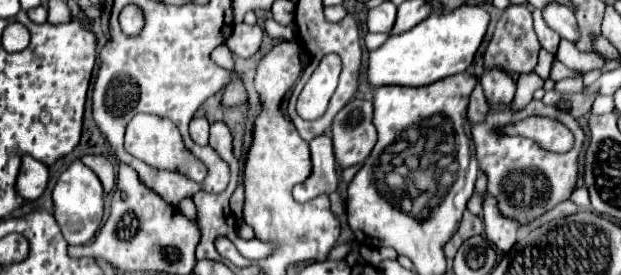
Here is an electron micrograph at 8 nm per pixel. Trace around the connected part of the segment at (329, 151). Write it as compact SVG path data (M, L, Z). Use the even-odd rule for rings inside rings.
M328 134L314 138L310 144L310 152L312 152L312 172L302 184L296 184L296 198L302 202L312 200L320 194L332 194L338 188L332 138Z

